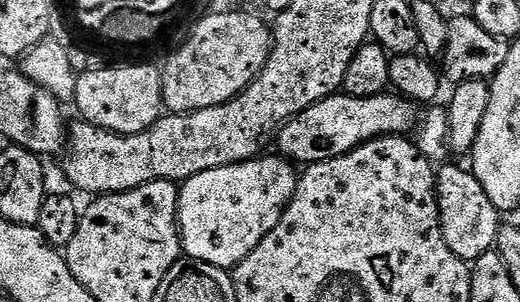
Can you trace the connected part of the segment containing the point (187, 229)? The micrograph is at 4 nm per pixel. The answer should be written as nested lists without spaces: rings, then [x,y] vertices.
[[[283,156],[264,157],[198,172],[183,183],[178,221],[183,253],[189,254],[193,263],[205,262],[231,271],[280,223],[281,214],[296,196],[298,170]]]

